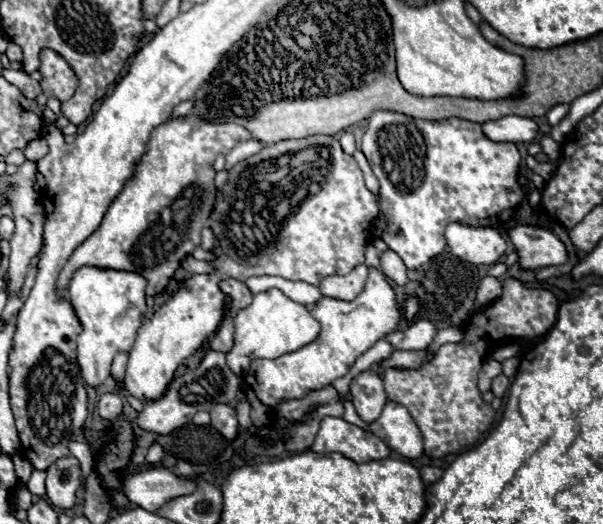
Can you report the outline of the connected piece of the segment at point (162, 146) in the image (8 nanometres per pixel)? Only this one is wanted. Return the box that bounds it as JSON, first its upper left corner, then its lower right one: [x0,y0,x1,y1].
[58,115,252,295]

